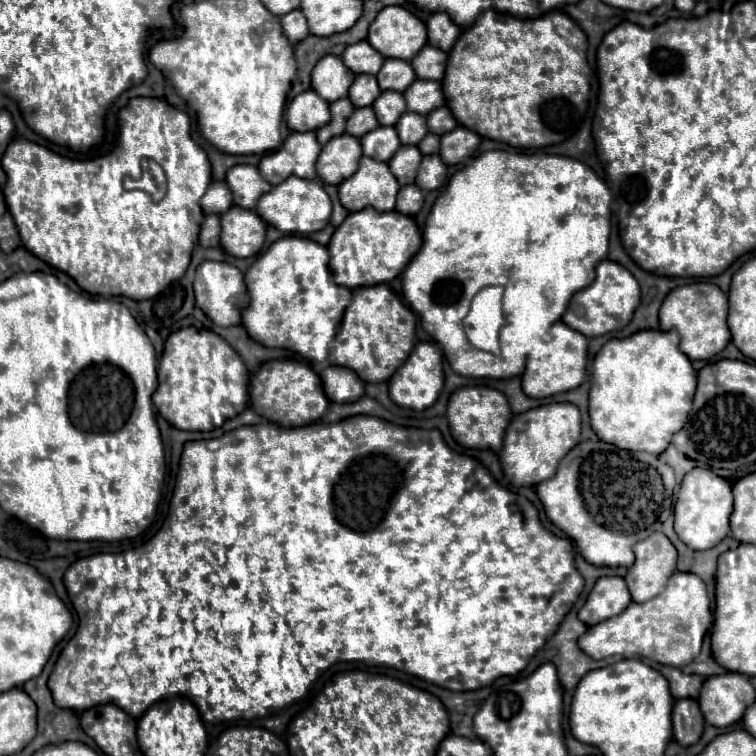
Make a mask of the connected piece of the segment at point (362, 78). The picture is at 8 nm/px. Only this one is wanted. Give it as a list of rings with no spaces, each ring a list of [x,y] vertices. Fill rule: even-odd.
[[[357,75],[351,89],[349,89],[349,99],[355,107],[369,107],[373,105],[375,97],[379,97],[381,89],[375,81],[375,75]]]

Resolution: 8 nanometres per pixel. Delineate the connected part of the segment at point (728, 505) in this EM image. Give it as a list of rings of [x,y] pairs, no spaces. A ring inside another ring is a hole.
[[[693,469],[685,475],[675,503],[675,533],[693,551],[705,551],[715,547],[729,535],[729,515],[733,509],[731,483],[717,477],[709,469]]]

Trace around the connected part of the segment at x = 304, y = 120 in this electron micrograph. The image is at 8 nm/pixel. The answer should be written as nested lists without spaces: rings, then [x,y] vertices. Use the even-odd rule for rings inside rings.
[[[313,89],[297,95],[287,107],[287,125],[291,131],[317,131],[327,125],[329,119],[329,103],[323,101]]]

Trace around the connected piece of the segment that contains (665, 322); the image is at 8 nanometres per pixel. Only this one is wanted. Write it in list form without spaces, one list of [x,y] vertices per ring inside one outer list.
[[[691,283],[673,289],[659,309],[659,329],[675,329],[681,337],[681,351],[691,359],[711,359],[731,341],[727,327],[727,295],[713,283]]]

